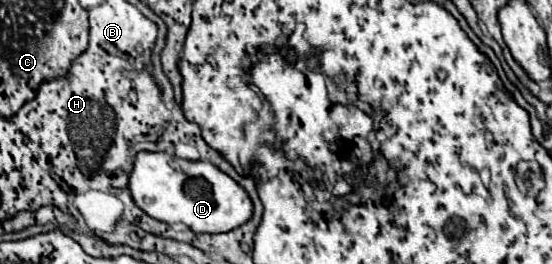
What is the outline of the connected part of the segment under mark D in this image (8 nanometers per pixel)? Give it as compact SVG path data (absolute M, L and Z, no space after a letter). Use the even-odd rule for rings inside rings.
M139 152L129 176L135 204L151 218L165 224L181 222L193 232L221 234L251 220L253 202L247 192L211 162L189 162L165 152Z

